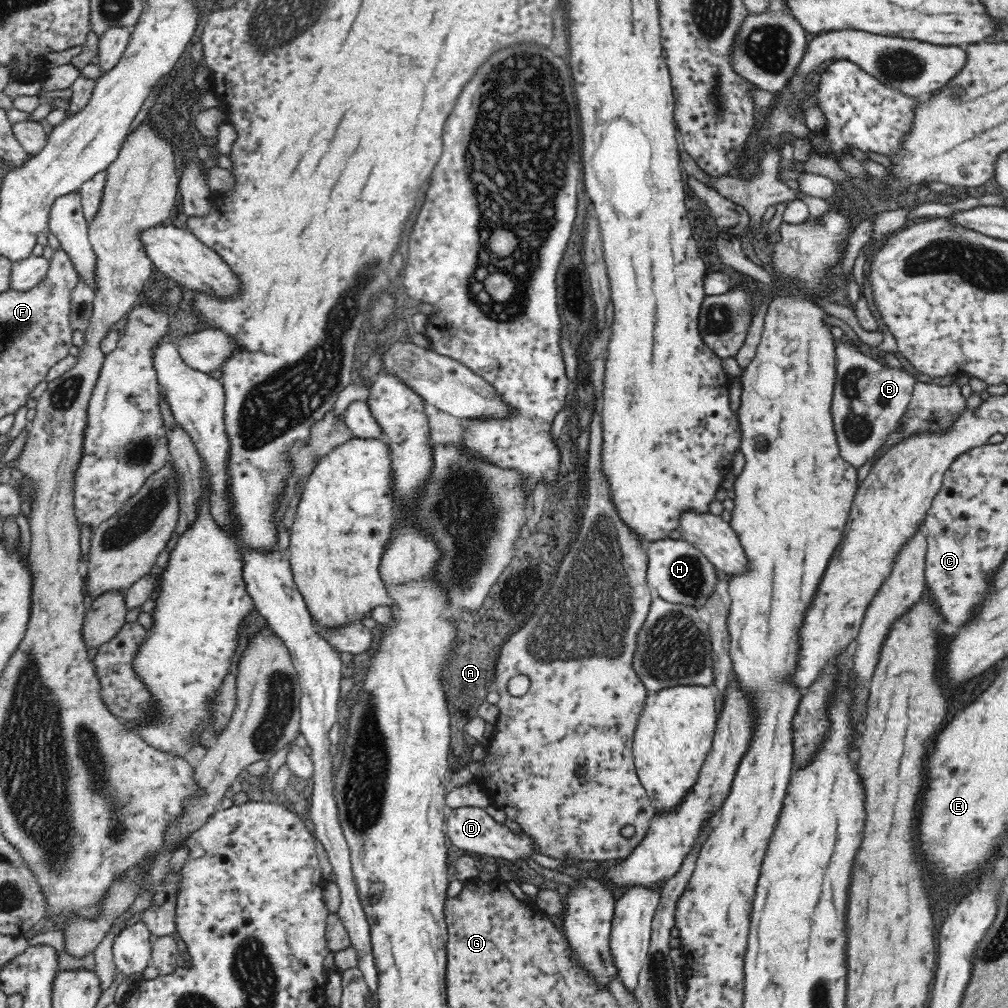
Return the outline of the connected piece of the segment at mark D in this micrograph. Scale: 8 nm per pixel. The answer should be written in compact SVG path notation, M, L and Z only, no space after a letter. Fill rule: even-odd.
M464 806L452 809L445 823L446 834L448 832L450 842L456 848L461 848L476 857L484 855L486 858L493 858L496 861L502 859L512 861L528 859L528 854L535 851L528 835L523 832L520 835L512 834L505 825L500 825L488 815L485 808Z

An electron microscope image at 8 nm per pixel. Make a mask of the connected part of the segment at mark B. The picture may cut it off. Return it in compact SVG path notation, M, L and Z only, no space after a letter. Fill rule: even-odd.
M836 340L835 345L837 375L831 402L833 426L841 457L854 468L859 469L882 446L884 440L888 438L888 434L897 428L911 401L913 386L916 382L914 377L903 368L889 367L874 358L868 358L849 341Z

